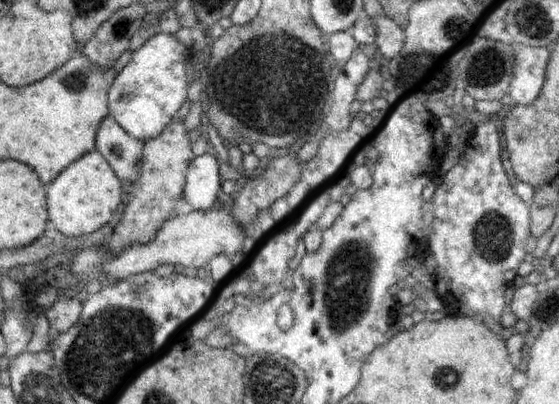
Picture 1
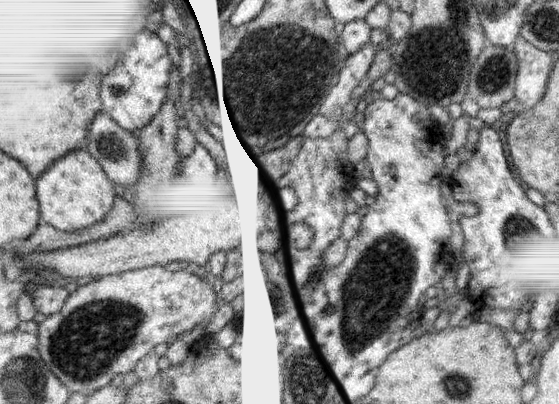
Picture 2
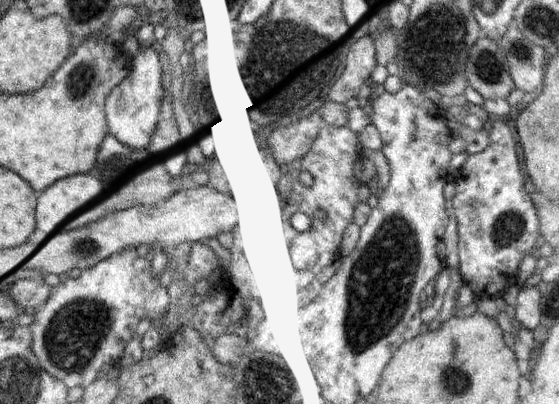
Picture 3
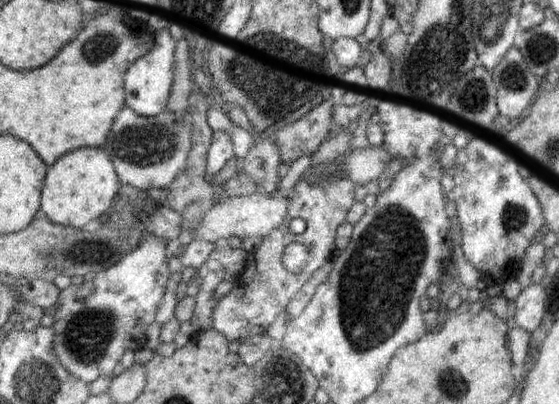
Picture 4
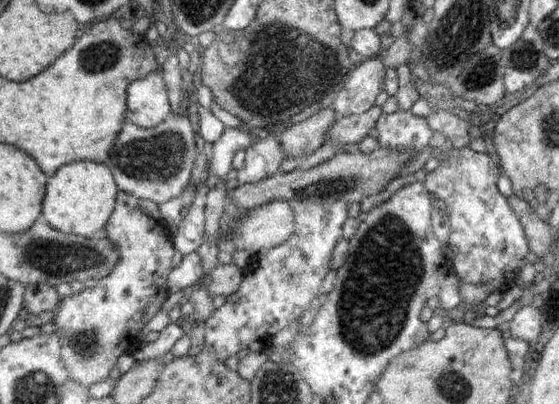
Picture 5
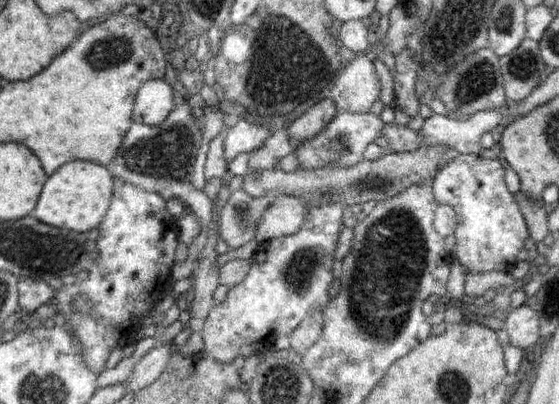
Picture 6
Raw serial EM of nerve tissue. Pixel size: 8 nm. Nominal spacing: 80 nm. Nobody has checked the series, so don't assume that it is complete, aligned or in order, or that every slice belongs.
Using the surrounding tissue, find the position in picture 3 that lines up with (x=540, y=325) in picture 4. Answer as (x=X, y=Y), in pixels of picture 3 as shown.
(x=541, y=326)

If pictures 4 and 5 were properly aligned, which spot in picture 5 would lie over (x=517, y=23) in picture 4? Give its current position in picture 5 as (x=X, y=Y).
(x=529, y=7)

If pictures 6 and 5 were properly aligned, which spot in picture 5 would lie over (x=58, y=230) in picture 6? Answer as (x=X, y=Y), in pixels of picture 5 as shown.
(x=66, y=235)

